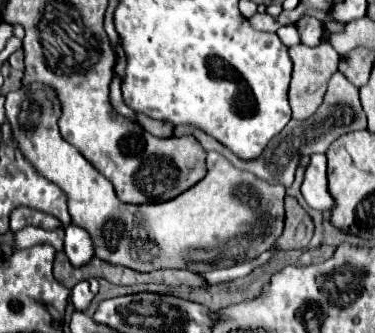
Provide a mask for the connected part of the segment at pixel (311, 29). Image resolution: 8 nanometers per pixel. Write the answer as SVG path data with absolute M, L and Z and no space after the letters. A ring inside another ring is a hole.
M305 16L305 18L301 18L297 22L297 28L299 28L299 36L301 36L301 42L303 44L307 44L307 46L321 44L321 38L325 34L325 26L323 26L321 20Z

